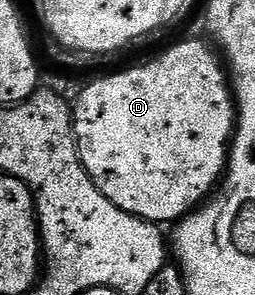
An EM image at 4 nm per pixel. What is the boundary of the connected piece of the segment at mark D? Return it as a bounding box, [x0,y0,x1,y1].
[73,39,236,225]

